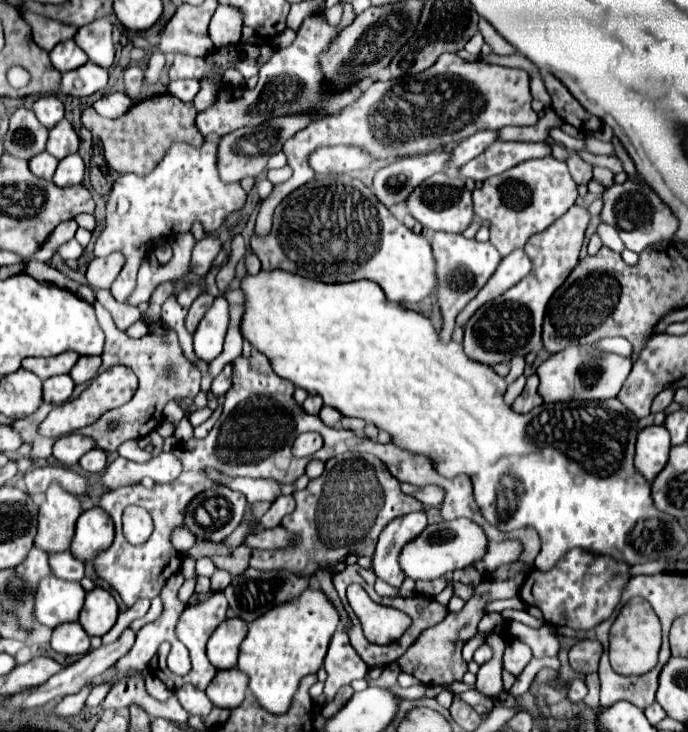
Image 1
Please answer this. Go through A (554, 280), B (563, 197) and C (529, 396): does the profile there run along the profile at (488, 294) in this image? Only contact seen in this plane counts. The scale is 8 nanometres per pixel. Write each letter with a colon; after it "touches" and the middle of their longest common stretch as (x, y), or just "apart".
A: touches (507, 289)
B: touches (513, 251)
C: apart

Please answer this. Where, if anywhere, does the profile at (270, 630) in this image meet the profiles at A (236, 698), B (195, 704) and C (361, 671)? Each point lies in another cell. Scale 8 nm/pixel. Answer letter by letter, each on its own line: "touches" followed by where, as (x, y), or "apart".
A: touches (244, 674)
B: apart
C: touches (328, 646)

